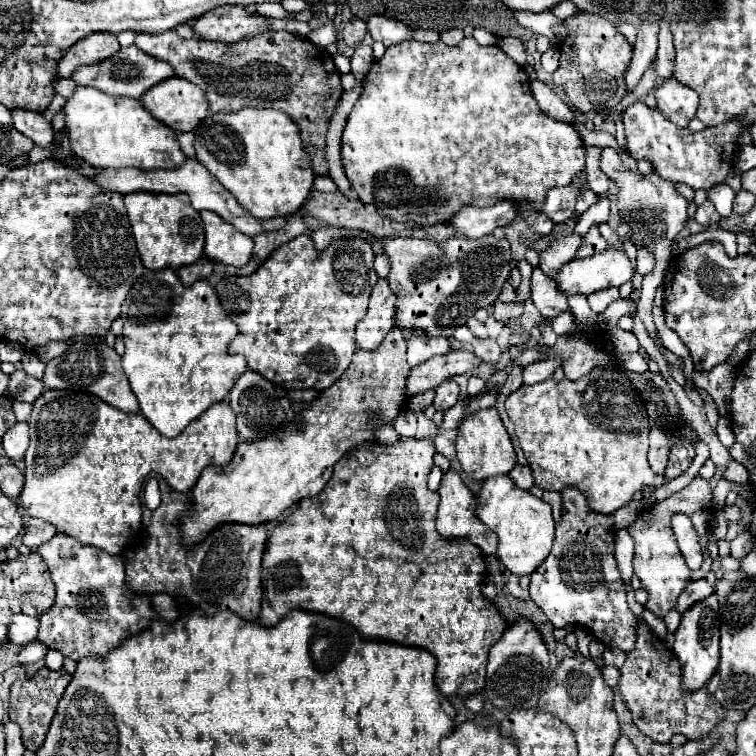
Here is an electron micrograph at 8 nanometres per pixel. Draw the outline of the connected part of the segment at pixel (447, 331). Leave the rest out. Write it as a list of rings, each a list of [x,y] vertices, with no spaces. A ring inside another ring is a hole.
[[[483,236],[481,240],[449,238],[445,242],[387,238],[381,248],[391,262],[387,282],[397,296],[395,326],[407,332],[421,330],[429,336],[453,336],[453,330],[463,326],[479,308],[495,302],[511,272],[509,242],[495,236]]]

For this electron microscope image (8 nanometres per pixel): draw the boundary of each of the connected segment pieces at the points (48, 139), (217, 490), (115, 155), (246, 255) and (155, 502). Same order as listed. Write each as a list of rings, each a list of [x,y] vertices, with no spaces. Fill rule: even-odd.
[[[11,110],[13,114],[13,126],[25,134],[27,138],[31,138],[35,142],[35,146],[41,146],[41,148],[47,148],[51,152],[57,150],[57,144],[55,144],[55,132],[53,132],[53,126],[51,122],[47,122],[43,118],[43,114],[39,112],[27,112],[27,110]]]
[[[393,328],[377,350],[373,352],[357,350],[353,354],[353,360],[347,372],[333,386],[321,392],[321,396],[309,406],[309,410],[303,412],[303,418],[299,420],[299,424],[285,424],[273,436],[253,444],[241,442],[231,464],[205,468],[195,488],[189,494],[193,510],[187,510],[179,520],[181,544],[185,544],[185,548],[193,548],[193,544],[199,544],[201,540],[205,540],[205,536],[209,536],[211,530],[227,522],[251,524],[251,526],[267,524],[271,520],[277,520],[279,514],[283,514],[289,506],[297,504],[299,500],[317,496],[329,482],[335,462],[357,444],[375,440],[373,428],[381,424],[393,424],[393,418],[401,412],[405,404],[405,380],[411,370],[411,366],[405,360],[405,350],[407,346],[403,340],[403,332],[397,332],[397,328]],[[369,412],[379,412],[383,418],[381,420],[371,418]]]
[[[79,86],[75,94],[67,100],[65,108],[67,134],[71,138],[71,150],[93,164],[95,168],[139,168],[139,170],[171,170],[181,166],[187,158],[179,148],[177,132],[155,120],[141,104],[141,100],[125,98],[125,96],[109,96],[97,88]]]
[[[201,212],[205,224],[205,252],[203,256],[213,262],[223,262],[227,266],[245,266],[251,258],[253,242],[249,236],[237,232],[231,224],[225,224],[215,212]]]
[[[151,478],[145,486],[145,504],[153,510],[161,504],[161,494],[159,494],[159,486],[157,486],[157,480]]]

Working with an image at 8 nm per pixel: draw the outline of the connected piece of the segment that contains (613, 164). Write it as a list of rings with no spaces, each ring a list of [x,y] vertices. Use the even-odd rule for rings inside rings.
[[[603,148],[601,170],[617,184],[617,210],[621,222],[629,226],[633,238],[631,242],[637,248],[647,248],[655,256],[653,272],[665,276],[671,262],[671,244],[675,242],[675,236],[681,232],[681,228],[687,222],[687,206],[689,206],[687,200],[675,190],[675,186],[669,180],[663,180],[657,174],[641,176],[627,170],[613,148]]]

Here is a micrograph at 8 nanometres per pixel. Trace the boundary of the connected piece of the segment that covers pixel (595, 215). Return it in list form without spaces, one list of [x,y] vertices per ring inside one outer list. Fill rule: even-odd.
[[[601,196],[597,204],[593,204],[583,216],[579,216],[579,220],[575,220],[573,232],[579,236],[585,236],[591,226],[605,224],[607,220],[609,220],[609,200],[607,196]]]

